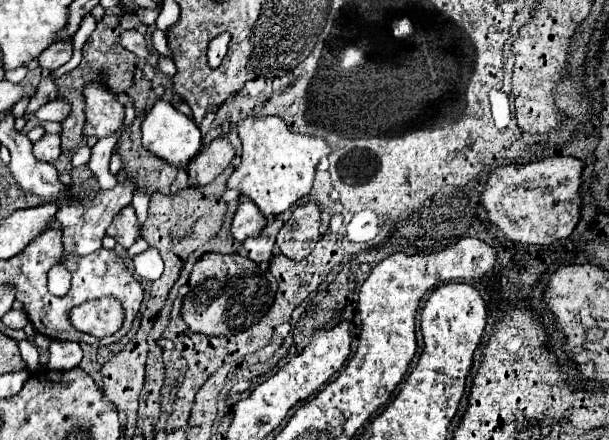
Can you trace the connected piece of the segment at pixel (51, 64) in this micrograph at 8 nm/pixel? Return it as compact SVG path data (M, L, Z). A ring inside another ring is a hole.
M56 42L52 44L46 52L42 52L42 56L38 56L38 64L40 68L46 68L46 70L56 70L60 68L62 64L66 64L72 56L72 44L70 42Z

